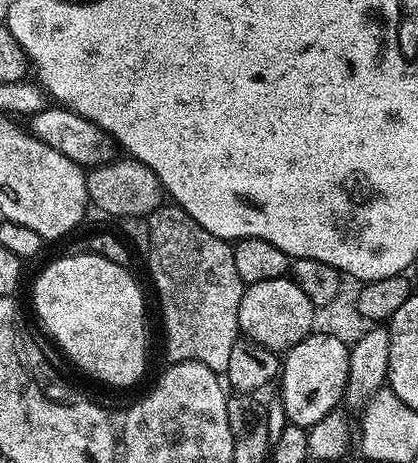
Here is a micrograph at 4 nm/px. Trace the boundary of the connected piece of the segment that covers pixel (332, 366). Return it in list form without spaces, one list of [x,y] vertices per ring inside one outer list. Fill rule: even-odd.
[[[311,332],[303,340],[296,342],[296,346],[289,348],[280,364],[280,399],[287,421],[307,429],[320,422],[324,414],[339,407],[346,395],[349,361],[348,345],[332,334]]]

